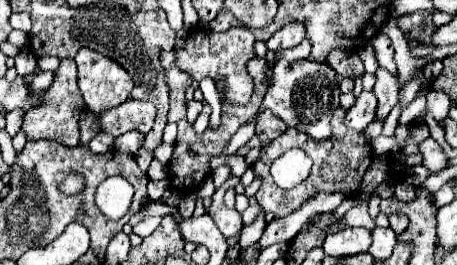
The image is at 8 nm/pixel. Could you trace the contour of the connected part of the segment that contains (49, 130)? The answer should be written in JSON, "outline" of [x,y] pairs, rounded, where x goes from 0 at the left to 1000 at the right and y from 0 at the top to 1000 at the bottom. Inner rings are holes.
{"outline":[[[155,219],[133,226],[129,257],[120,264],[120,294],[116,317],[103,332],[103,362],[94,370],[94,392],[63,408],[55,423],[55,453],[50,453],[50,491],[59,506],[63,528],[125,528],[138,551],[168,551],[173,543],[173,423],[186,408],[182,392],[182,362],[168,332],[168,242]]]}

